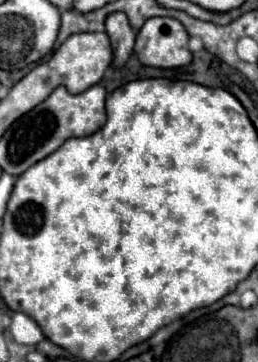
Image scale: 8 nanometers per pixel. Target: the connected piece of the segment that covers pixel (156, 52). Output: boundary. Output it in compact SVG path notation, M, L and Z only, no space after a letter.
M149 18L137 34L135 54L141 64L179 68L191 62L189 34L175 18Z

